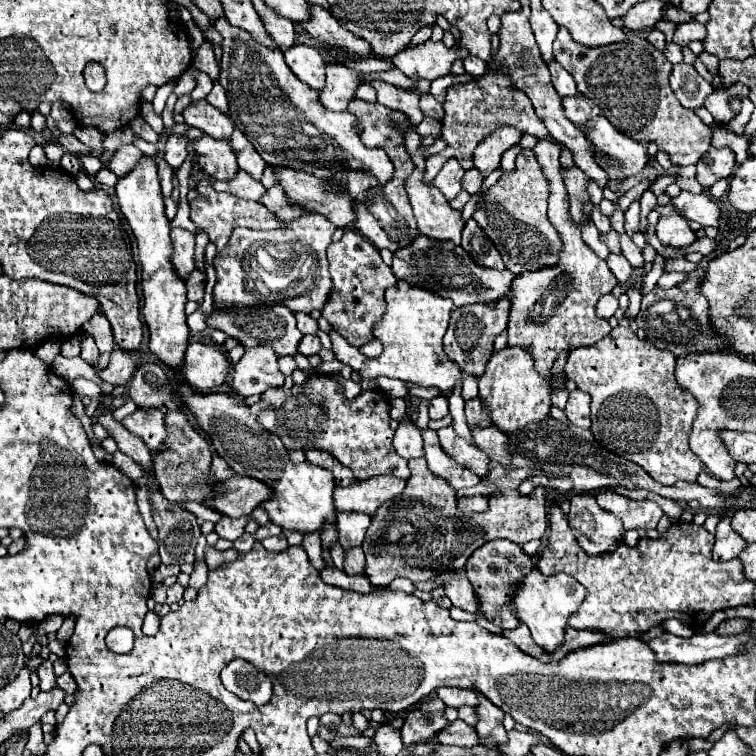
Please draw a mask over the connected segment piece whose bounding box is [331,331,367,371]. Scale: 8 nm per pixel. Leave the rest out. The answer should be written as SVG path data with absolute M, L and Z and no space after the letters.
M331 331L331 341L333 341L333 353L337 361L341 361L343 365L349 365L353 371L359 371L361 363L365 363L367 357L361 355L357 347L349 345L337 331Z

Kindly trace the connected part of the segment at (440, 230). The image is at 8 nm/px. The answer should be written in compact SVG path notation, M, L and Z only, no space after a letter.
M415 167L415 171L405 179L405 189L411 199L419 233L437 241L453 241L459 245L463 231L461 213L449 207L447 199L433 183L421 181L421 167Z

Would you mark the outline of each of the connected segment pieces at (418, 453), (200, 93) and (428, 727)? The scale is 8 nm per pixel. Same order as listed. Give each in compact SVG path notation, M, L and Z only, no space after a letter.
M401 421L395 437L393 437L393 447L395 451L403 457L403 459L411 459L411 457L423 457L423 435L417 429L417 425L413 421Z
M197 73L197 87L193 89L193 93L191 93L191 97L193 99L205 99L209 93L211 93L211 89L213 89L213 81L205 75L205 73Z
M439 697L419 703L407 717L401 727L401 739L405 747L429 741L435 731L447 727L449 721L445 719L445 703Z

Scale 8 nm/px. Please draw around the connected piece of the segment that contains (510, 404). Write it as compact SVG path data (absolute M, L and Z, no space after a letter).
M505 347L495 351L487 363L485 375L479 379L479 397L485 407L489 407L489 415L493 425L503 433L517 431L529 423L541 423L549 415L551 409L551 389L549 379L537 375L533 367L533 357L521 347Z

